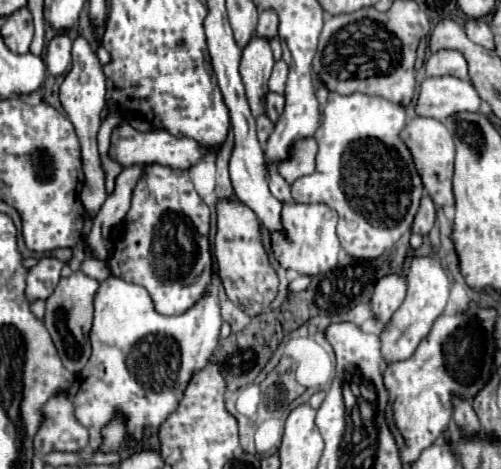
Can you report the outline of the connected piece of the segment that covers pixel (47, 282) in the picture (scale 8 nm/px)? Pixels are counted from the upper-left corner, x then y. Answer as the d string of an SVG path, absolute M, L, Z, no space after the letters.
M42 258L34 268L30 268L26 278L26 296L30 302L38 298L48 298L52 290L56 290L60 280L60 270L64 268L62 260Z

